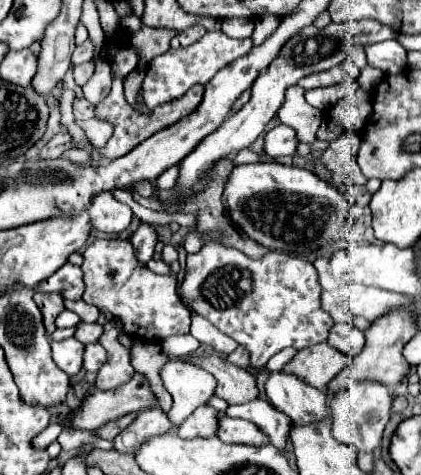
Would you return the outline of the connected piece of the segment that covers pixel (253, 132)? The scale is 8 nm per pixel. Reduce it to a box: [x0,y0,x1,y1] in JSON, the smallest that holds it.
[177,21,397,195]

